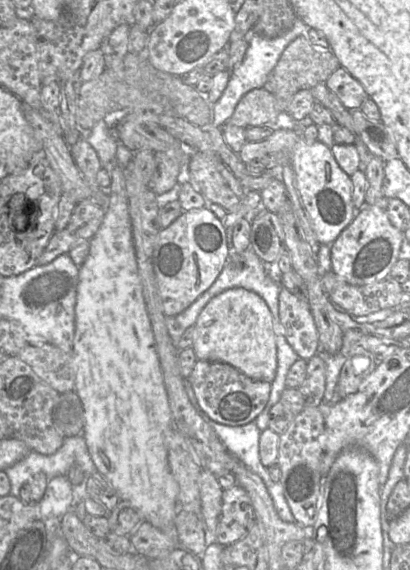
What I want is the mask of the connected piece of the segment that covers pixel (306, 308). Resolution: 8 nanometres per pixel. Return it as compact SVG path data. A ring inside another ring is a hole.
M282 287L279 293L279 317L285 337L299 358L308 361L318 354L318 331L308 302Z

